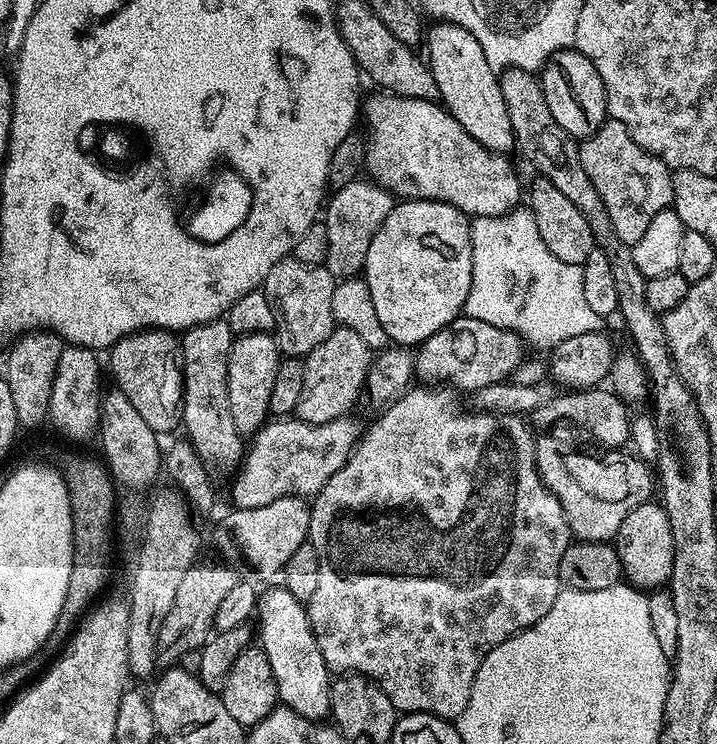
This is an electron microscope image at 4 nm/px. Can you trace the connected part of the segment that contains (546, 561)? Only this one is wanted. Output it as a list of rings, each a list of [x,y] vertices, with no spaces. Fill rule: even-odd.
[[[432,386],[416,387],[409,387],[397,396],[369,428],[367,425],[360,443],[342,470],[338,470],[338,474],[334,474],[334,478],[330,478],[330,482],[326,482],[311,501],[308,540],[318,550],[320,565],[318,590],[314,590],[314,598],[307,600],[306,607],[312,633],[318,642],[318,650],[322,650],[329,673],[367,676],[380,687],[386,698],[390,698],[397,713],[425,712],[452,722],[462,714],[462,710],[466,710],[466,702],[470,702],[470,686],[474,686],[474,674],[478,674],[478,666],[482,666],[486,654],[514,634],[534,626],[534,622],[554,606],[554,598],[558,598],[562,590],[562,556],[574,537],[558,498],[554,498],[538,474],[536,436],[524,416],[479,410],[460,412],[455,391],[437,390]]]

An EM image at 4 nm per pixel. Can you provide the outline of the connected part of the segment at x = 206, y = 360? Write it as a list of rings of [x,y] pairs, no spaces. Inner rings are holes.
[[[227,319],[211,320],[187,329],[178,344],[180,367],[184,374],[184,419],[182,428],[196,452],[209,465],[235,470],[246,451],[245,441],[230,415],[228,393],[228,355],[234,333]]]

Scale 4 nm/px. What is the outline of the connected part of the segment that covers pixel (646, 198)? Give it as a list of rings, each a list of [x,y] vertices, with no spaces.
[[[611,118],[605,120],[595,136],[589,136],[580,144],[580,157],[622,242],[631,245],[639,242],[650,222],[672,208],[672,172],[668,165],[642,150],[642,146],[630,138],[630,130],[626,130],[622,122]]]

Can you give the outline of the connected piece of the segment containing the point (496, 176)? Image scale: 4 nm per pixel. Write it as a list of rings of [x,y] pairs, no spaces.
[[[383,90],[375,93],[377,96],[372,96],[363,101],[362,116],[368,119],[368,132],[366,140],[366,172],[375,183],[379,184],[381,188],[391,192],[393,197],[403,198],[404,200],[437,200],[443,204],[454,206],[463,212],[469,218],[478,216],[506,216],[509,215],[517,207],[516,203],[521,203],[522,188],[520,192],[520,176],[516,173],[514,165],[508,161],[507,155],[499,152],[491,152],[486,150],[486,146],[482,146],[482,142],[478,142],[474,138],[470,138],[470,134],[466,134],[466,130],[462,130],[462,126],[448,113],[447,108],[441,106],[435,100],[419,100],[418,98],[402,98],[401,96],[394,96],[390,92]]]

